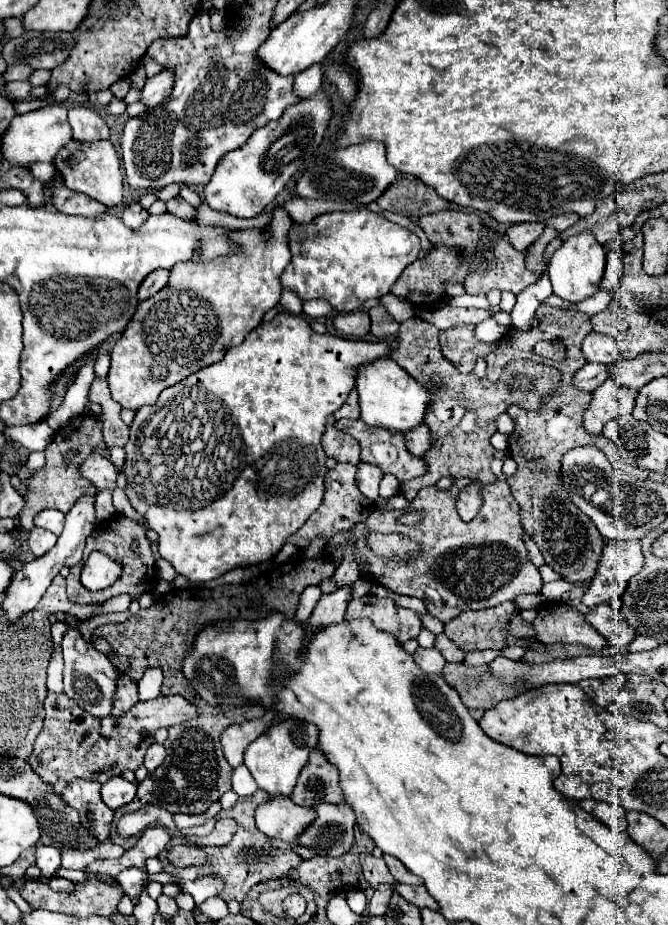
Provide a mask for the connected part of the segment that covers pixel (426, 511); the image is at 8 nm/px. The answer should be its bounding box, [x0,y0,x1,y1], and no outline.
[326,479,542,623]

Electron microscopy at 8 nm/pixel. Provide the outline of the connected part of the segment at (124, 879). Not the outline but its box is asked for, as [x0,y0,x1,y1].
[116,867,148,905]

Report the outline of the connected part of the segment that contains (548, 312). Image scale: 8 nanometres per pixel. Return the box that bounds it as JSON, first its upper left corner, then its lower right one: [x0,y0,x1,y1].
[486,305,592,381]

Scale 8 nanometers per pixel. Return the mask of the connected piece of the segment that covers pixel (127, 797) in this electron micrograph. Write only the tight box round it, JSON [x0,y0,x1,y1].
[102,777,136,809]

